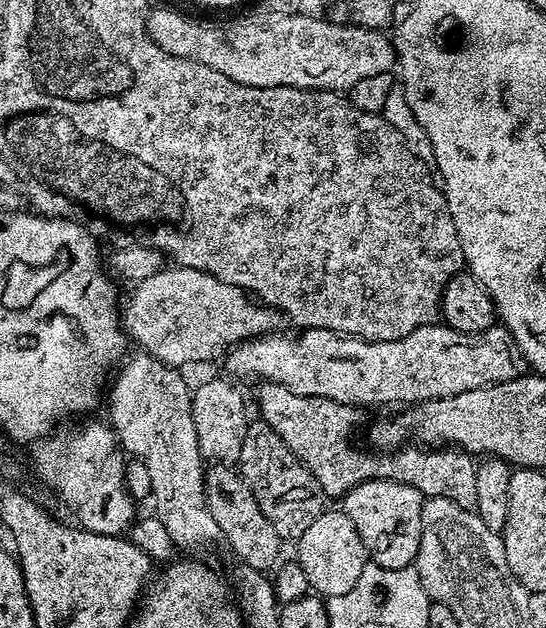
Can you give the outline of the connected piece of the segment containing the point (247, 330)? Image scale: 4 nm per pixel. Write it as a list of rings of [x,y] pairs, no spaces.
[[[164,267],[146,281],[136,282],[134,289],[137,290],[130,295],[129,302],[126,305],[124,302],[123,305],[123,328],[132,340],[134,337],[141,344],[138,346],[144,352],[159,359],[164,365],[186,367],[185,365],[193,365],[196,361],[213,361],[242,341],[264,337],[280,330],[277,328],[283,322],[282,314],[251,299],[246,290],[231,283],[223,283],[215,279],[215,275],[194,269]]]

